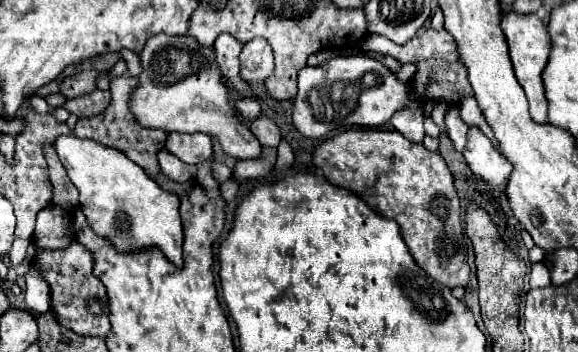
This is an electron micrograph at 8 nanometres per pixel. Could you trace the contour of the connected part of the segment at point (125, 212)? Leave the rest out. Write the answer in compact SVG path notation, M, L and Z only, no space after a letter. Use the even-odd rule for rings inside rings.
M71 114L66 121L71 133L57 137L55 151L65 165L71 183L79 189L79 203L87 217L87 225L99 237L113 243L113 249L121 253L137 253L157 247L175 267L181 269L183 223L179 215L179 197L165 189L159 189L159 185L119 149L105 147L89 139L77 139L72 132L77 119Z

